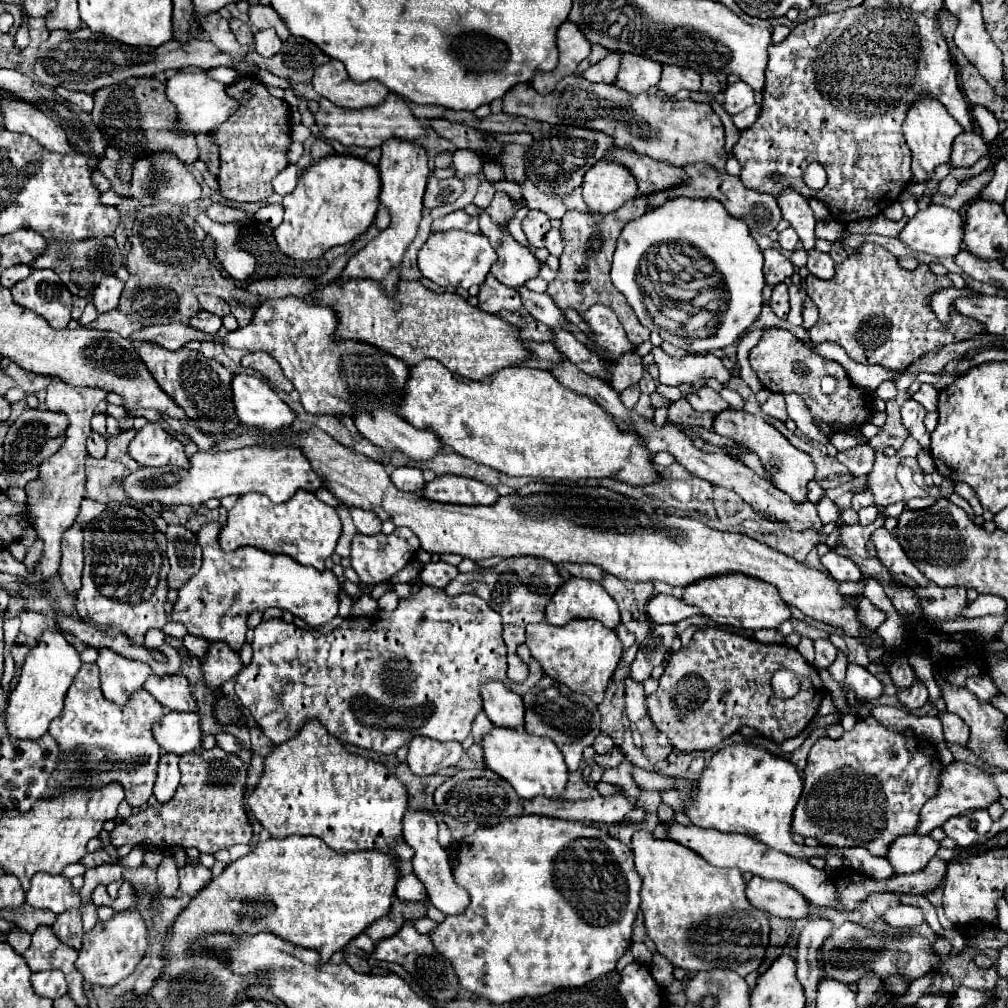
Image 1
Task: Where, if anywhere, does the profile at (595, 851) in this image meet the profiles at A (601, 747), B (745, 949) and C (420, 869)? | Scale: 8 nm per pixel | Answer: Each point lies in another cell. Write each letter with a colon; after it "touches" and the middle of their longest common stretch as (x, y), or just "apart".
A: apart
B: touches (638, 876)
C: touches (464, 890)

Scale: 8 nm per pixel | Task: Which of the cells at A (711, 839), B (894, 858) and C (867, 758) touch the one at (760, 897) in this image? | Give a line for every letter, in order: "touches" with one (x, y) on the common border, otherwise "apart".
A: touches (786, 884)
B: apart
C: apart

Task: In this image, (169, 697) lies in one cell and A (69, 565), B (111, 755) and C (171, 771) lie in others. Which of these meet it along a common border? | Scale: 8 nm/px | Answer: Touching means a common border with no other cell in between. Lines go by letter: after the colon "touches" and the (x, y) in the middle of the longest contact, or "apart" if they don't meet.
A: apart
B: touches (155, 698)
C: apart

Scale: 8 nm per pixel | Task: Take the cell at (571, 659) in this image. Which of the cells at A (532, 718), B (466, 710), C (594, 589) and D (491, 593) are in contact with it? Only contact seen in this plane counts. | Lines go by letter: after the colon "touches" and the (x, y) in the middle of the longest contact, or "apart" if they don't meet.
A: touches (571, 688)
B: touches (534, 658)
C: touches (581, 618)
D: touches (527, 624)

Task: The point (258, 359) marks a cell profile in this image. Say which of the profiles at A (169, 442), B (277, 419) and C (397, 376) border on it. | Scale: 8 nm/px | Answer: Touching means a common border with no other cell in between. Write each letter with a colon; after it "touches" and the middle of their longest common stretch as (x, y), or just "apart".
A: apart
B: touches (269, 384)
C: touches (276, 362)

